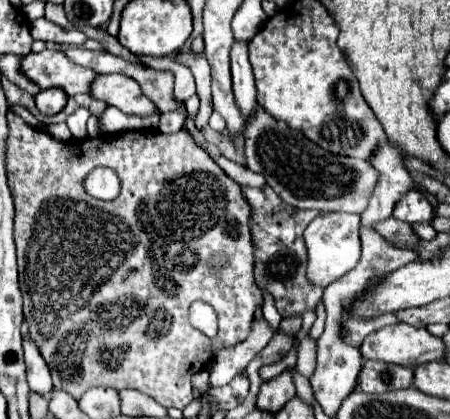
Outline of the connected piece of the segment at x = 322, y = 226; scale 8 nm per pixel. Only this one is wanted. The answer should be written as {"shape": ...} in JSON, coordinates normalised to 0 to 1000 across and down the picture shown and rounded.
{"shape":[[[738,506],[738,511],[711,511],[698,520],[680,554],[676,554],[676,578],[684,597],[684,673],[707,687],[724,687],[769,649],[778,649],[796,621],[800,621],[800,516],[796,511],[769,511],[769,506]]]}

